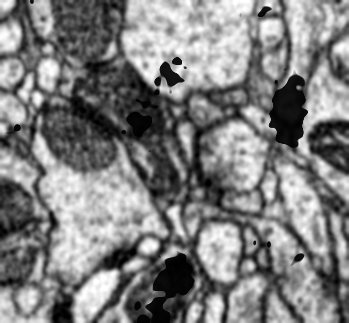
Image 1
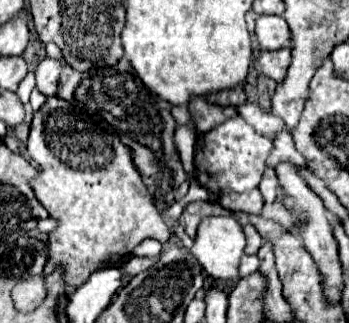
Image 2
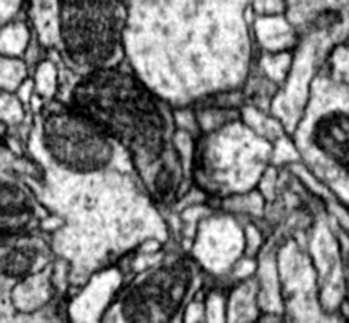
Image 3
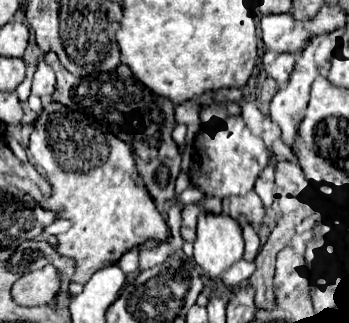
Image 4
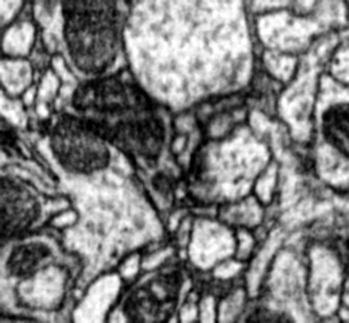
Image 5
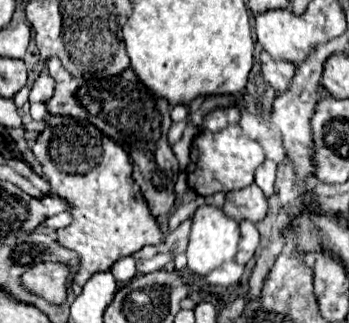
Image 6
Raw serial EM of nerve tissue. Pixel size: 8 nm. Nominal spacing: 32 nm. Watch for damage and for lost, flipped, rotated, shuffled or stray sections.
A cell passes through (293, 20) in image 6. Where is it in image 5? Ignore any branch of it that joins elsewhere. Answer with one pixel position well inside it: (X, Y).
(281, 31)

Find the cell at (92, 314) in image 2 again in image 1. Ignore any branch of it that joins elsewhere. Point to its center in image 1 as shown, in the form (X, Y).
(97, 292)

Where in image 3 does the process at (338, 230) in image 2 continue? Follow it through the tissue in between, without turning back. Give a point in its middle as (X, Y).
(346, 245)

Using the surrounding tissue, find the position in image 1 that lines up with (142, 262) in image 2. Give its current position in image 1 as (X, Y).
(143, 259)

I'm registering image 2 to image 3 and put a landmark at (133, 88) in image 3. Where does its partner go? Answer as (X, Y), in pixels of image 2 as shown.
(133, 88)

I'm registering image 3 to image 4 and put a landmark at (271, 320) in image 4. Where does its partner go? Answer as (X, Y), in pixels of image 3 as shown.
(273, 319)

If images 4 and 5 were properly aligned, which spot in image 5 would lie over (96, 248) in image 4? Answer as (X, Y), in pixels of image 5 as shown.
(98, 249)

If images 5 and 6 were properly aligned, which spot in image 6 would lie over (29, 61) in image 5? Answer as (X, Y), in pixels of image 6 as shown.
(23, 62)

